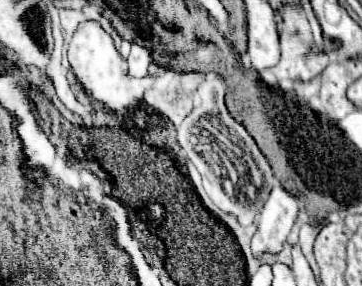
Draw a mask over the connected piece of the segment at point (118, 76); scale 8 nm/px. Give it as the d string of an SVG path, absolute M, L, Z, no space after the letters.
M97 22L79 24L77 32L69 42L69 64L77 80L83 84L83 88L93 100L103 102L115 114L123 114L123 116L129 114L137 130L145 130L149 124L153 124L153 118L141 108L141 96L147 90L147 86L153 82L153 76L145 76L145 78L127 76L127 62L115 50L111 38L97 26Z

